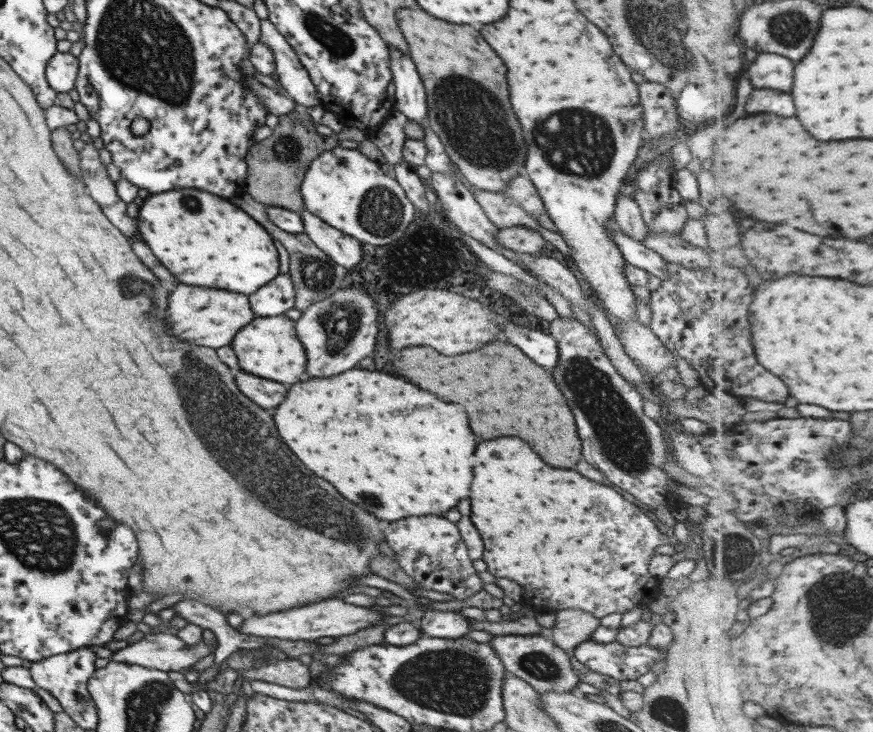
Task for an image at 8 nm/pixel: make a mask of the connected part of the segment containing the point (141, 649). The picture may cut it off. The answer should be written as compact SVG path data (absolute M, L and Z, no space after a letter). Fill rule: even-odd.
M148 633L140 641L113 651L110 661L168 673L170 670L186 670L208 654L212 654L212 650L204 638L194 648L188 648L178 636L171 633Z

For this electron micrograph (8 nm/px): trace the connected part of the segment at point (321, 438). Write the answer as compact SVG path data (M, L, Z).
M352 368L330 378L310 378L294 384L276 410L276 428L304 466L316 476L326 478L350 502L376 514L376 518L398 521L406 516L444 514L470 492L470 458L476 448L476 436L468 428L464 408L446 404L412 382L376 370Z

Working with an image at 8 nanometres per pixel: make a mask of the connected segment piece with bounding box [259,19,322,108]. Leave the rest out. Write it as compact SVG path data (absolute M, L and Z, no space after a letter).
M269 19L261 20L260 42L264 42L274 52L275 71L283 92L300 108L314 108L321 105L320 96L286 38L278 32Z

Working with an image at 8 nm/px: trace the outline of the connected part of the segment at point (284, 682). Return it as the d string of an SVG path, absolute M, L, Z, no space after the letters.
M296 659L278 660L275 664L266 664L260 668L252 667L245 671L239 670L240 675L244 676L243 682L268 682L279 684L285 687L305 687L310 685L310 669Z

